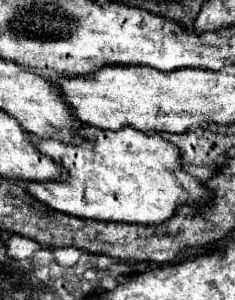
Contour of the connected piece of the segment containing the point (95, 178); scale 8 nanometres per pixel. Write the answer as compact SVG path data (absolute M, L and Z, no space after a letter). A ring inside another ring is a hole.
M86 126L80 128L80 136L84 138L80 146L60 140L32 138L32 144L44 156L50 156L68 172L66 180L22 182L24 190L32 198L58 212L86 220L158 226L174 214L178 204L206 204L212 196L200 178L182 170L180 150L158 134L146 134L134 128L120 128L112 132Z

